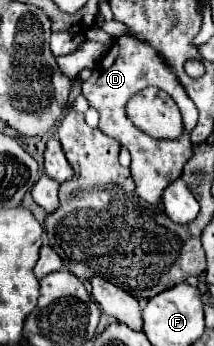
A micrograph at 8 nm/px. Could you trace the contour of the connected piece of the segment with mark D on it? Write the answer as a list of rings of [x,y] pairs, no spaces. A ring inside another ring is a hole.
[[[121,35],[113,41],[111,49],[97,63],[91,79],[83,83],[83,95],[89,103],[89,107],[99,113],[99,129],[105,135],[117,139],[125,149],[129,149],[131,173],[133,173],[133,179],[137,185],[137,189],[135,189],[137,195],[149,203],[159,203],[161,191],[173,179],[177,179],[181,175],[181,169],[191,155],[189,133],[193,131],[193,127],[197,123],[197,107],[185,95],[185,91],[179,85],[173,71],[167,65],[163,65],[159,55],[151,47],[131,39],[127,35]],[[147,87],[157,87],[175,99],[175,103],[181,111],[181,117],[183,117],[183,133],[179,139],[153,139],[147,133],[143,133],[141,129],[137,129],[133,125],[133,121],[127,117],[125,105],[129,103],[129,99],[133,95],[137,95],[137,91],[143,91]]]

